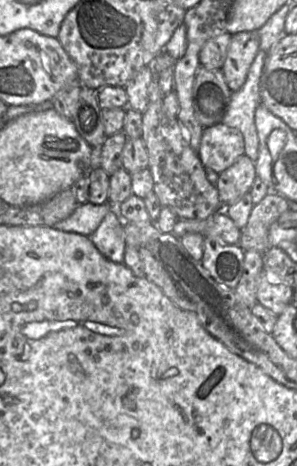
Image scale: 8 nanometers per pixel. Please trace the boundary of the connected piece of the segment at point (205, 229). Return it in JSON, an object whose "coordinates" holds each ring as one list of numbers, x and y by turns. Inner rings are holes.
{"coordinates":[[224,209,215,212,206,219,178,219,172,233,178,237,187,233,199,233,202,236,217,237,228,245,239,244,241,237,241,230]]}

